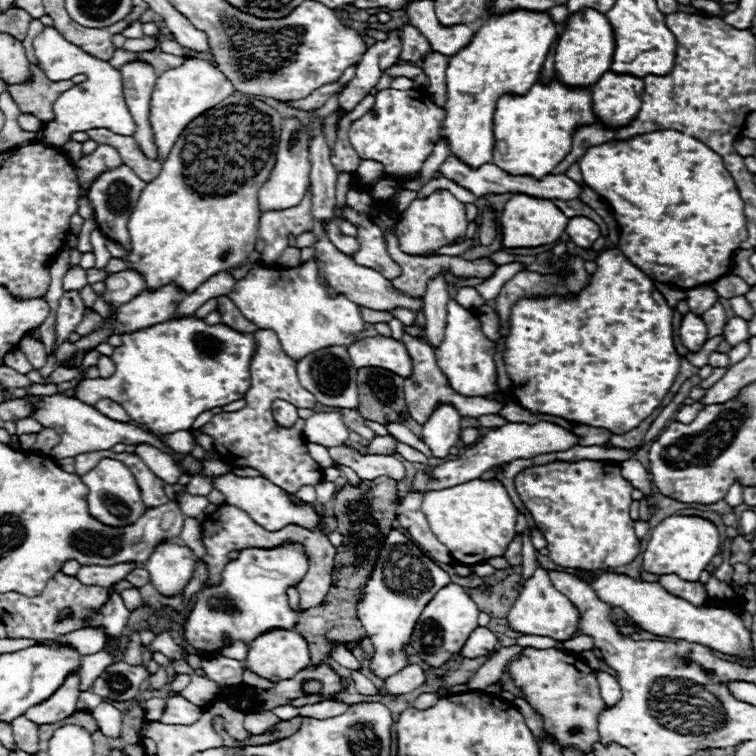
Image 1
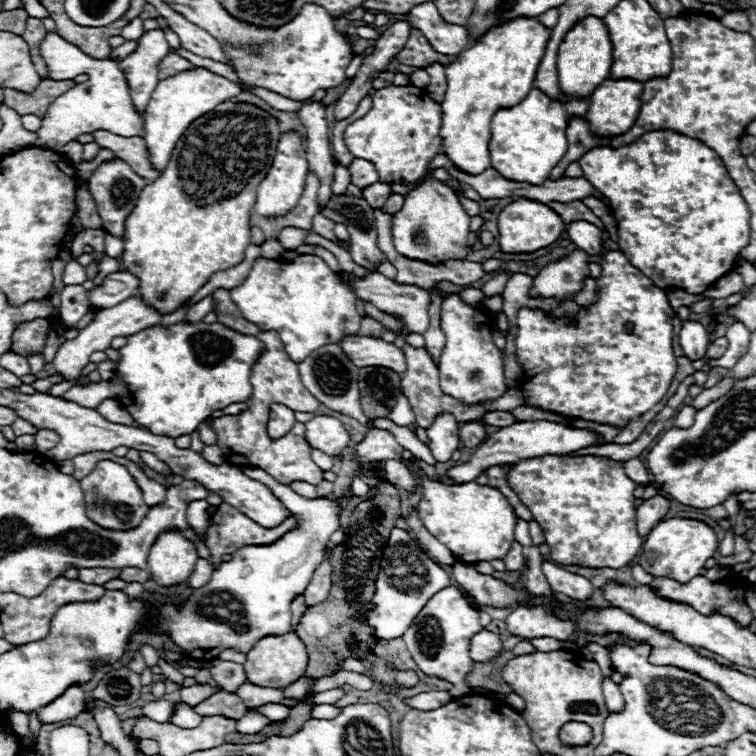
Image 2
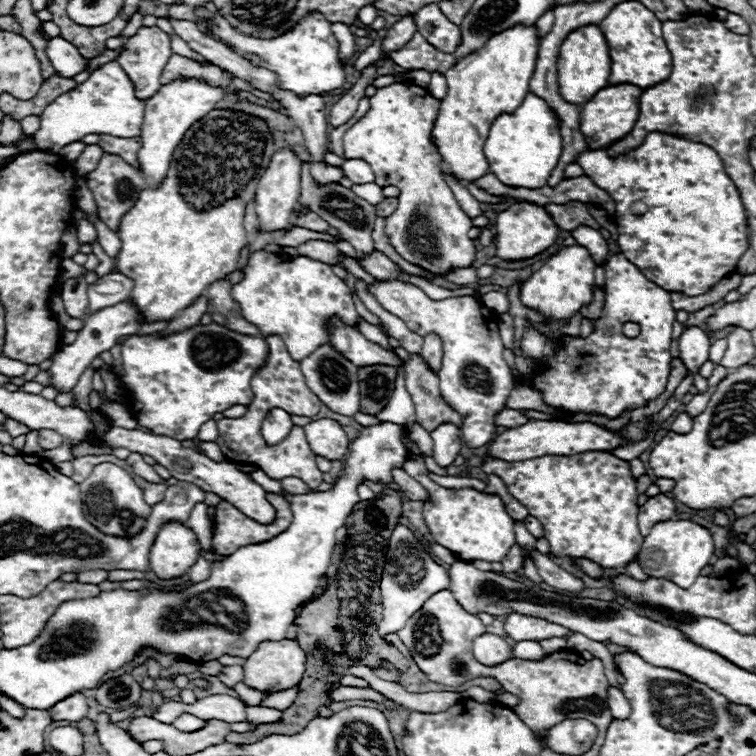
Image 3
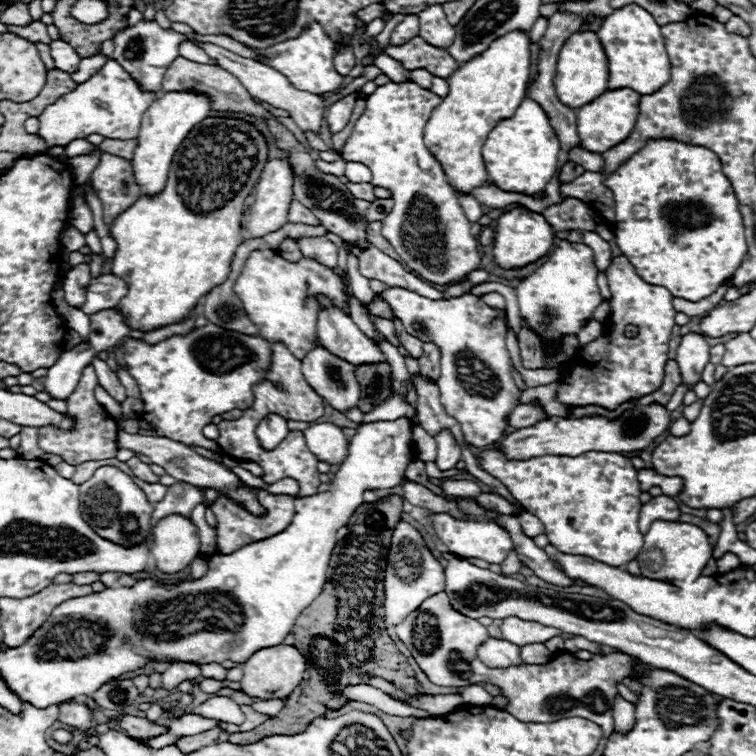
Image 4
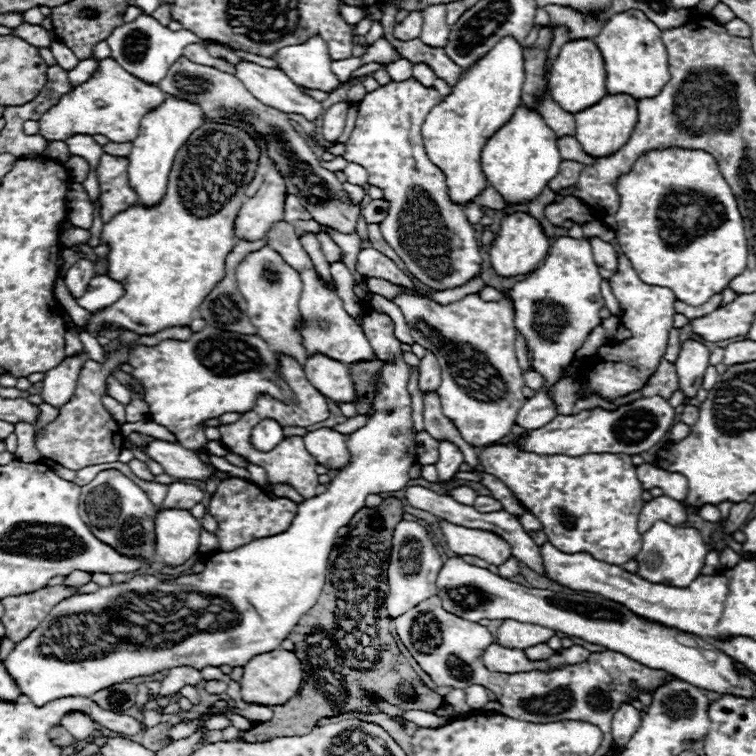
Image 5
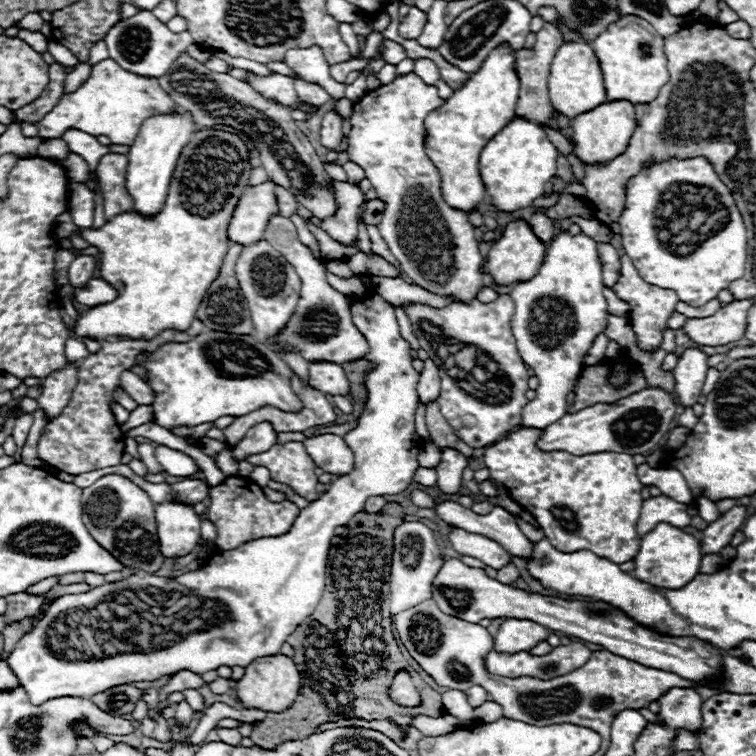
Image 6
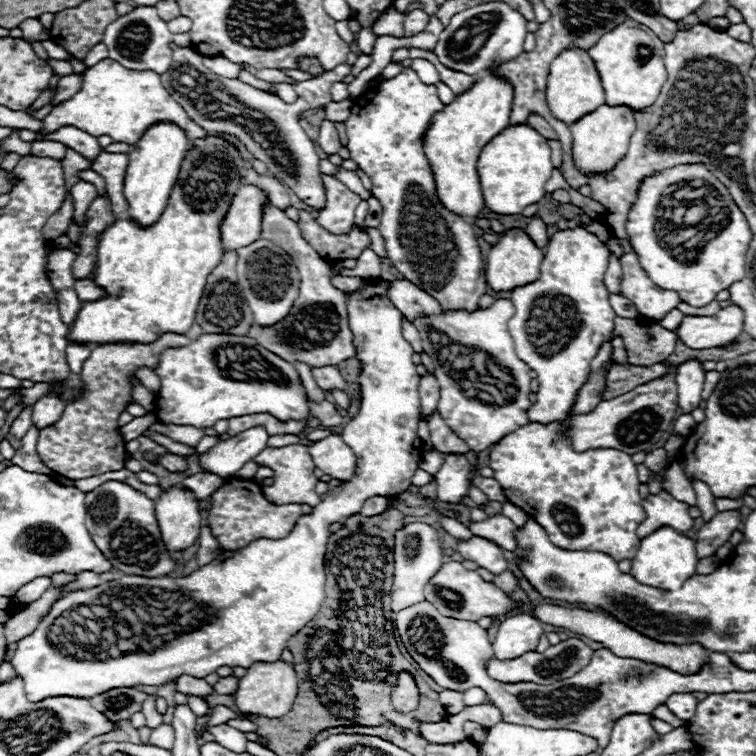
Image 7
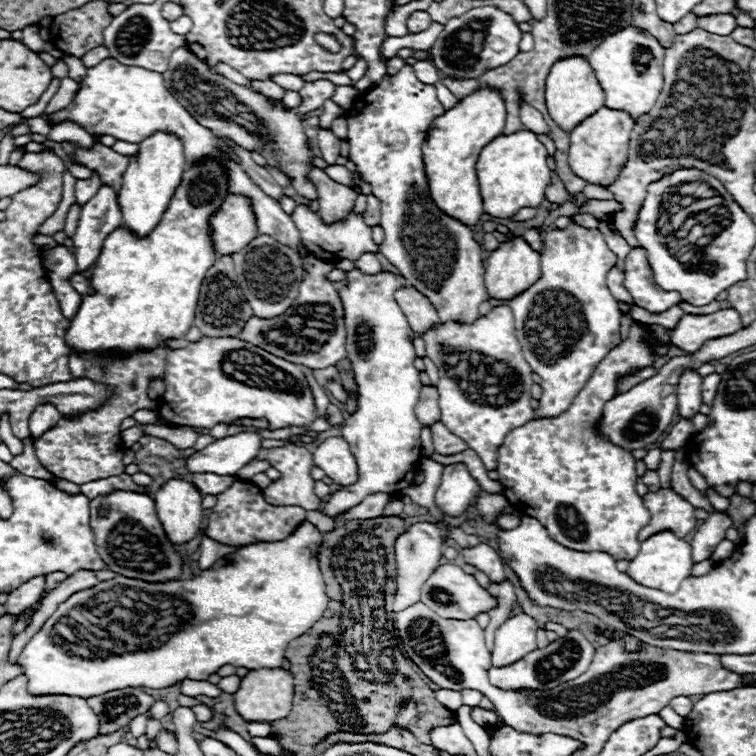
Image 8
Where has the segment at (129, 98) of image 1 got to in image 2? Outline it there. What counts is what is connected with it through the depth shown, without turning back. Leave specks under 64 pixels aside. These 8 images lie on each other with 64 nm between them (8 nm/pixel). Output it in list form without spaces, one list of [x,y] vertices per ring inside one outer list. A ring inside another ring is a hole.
[[[162,30],[144,32],[138,42],[138,50],[122,58],[120,66],[130,88],[132,104],[136,106],[138,114],[144,116],[148,100],[158,84],[158,62],[168,54],[168,42]]]

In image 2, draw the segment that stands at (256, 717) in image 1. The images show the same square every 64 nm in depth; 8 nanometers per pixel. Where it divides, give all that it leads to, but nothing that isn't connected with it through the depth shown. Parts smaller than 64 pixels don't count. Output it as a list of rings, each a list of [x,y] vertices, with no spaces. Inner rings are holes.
[[[249,709],[244,717],[236,723],[236,729],[243,734],[256,734],[271,721],[255,709]]]

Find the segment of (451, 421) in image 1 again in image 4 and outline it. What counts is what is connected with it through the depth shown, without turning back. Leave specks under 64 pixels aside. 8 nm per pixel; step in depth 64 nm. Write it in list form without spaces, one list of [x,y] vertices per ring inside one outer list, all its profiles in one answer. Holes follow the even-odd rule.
[[[444,428],[434,436],[434,440],[436,440],[436,466],[440,470],[454,468],[456,462],[460,460],[460,444],[452,436],[452,432]]]

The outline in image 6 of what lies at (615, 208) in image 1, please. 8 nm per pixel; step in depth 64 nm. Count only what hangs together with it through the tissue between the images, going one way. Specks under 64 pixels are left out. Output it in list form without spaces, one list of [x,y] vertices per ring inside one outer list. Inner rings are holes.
[[[546,126],[546,132],[550,134],[550,140],[554,142],[554,146],[560,150],[560,154],[562,156],[568,156],[568,154],[574,154],[574,140],[568,140],[566,136],[562,136],[560,132],[556,132],[556,130],[550,130],[548,126]],[[704,156],[646,164],[642,172],[632,176],[626,184],[626,204],[618,224],[622,246],[640,276],[654,286],[674,290],[678,298],[690,306],[704,306],[716,298],[720,290],[726,290],[730,282],[744,276],[746,226],[732,198],[732,190],[720,180],[718,174],[714,174],[710,160]]]

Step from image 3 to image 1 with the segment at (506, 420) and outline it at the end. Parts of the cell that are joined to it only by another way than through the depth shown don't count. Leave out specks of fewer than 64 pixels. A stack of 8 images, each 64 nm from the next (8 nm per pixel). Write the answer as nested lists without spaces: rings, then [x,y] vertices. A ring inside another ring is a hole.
[[[496,414],[494,416],[480,416],[476,420],[478,420],[478,428],[498,428],[498,426],[506,424],[506,420],[496,416]]]

